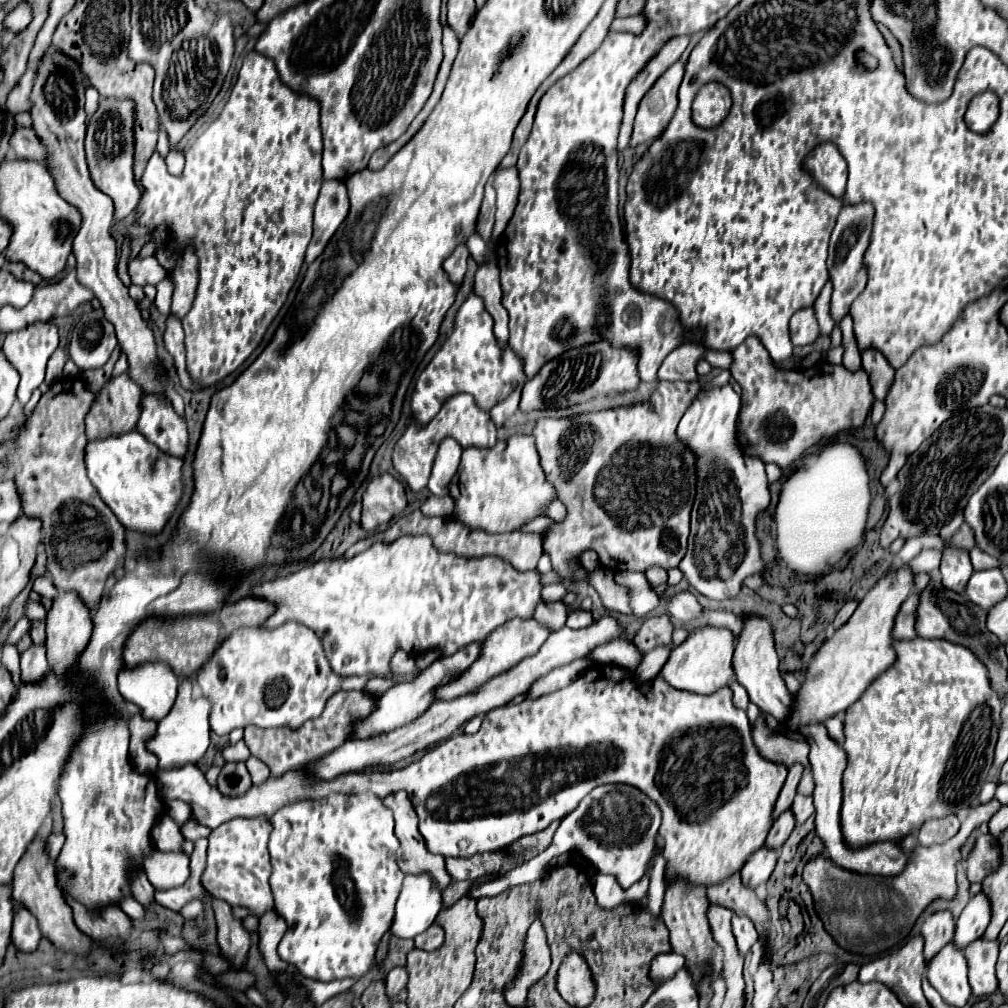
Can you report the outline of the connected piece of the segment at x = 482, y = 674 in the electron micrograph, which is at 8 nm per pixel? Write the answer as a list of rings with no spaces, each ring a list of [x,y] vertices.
[[[514,617],[510,621],[506,621],[502,627],[498,627],[496,631],[492,631],[492,635],[486,637],[486,641],[482,643],[482,649],[480,649],[480,657],[474,661],[474,665],[470,665],[466,671],[462,671],[458,677],[450,679],[448,683],[440,685],[434,695],[438,701],[454,701],[462,695],[468,695],[472,691],[478,691],[484,683],[488,683],[488,679],[496,677],[496,675],[502,675],[504,671],[510,671],[516,663],[520,663],[522,659],[538,653],[540,645],[548,639],[550,635],[550,629],[546,627],[540,627],[538,621],[534,619],[520,619],[520,617]]]

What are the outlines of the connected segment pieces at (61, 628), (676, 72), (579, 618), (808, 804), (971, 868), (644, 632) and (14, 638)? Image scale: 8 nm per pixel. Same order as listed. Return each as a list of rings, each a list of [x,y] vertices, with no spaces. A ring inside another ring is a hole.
[[[60,591],[60,595],[52,601],[52,607],[46,613],[46,649],[48,649],[48,663],[56,675],[66,675],[82,647],[90,641],[92,635],[92,611],[78,595],[78,591]]]
[[[679,60],[644,95],[634,121],[634,133],[630,141],[632,147],[656,139],[668,127],[678,107],[678,87],[682,83],[682,75],[684,63]]]
[[[578,607],[578,609],[572,609],[572,611],[568,613],[568,621],[566,621],[566,625],[578,629],[578,627],[588,627],[592,621],[594,621],[594,619],[592,619],[592,613],[590,613],[590,611],[584,611],[584,609]]]
[[[796,795],[794,803],[792,803],[792,809],[794,813],[794,819],[796,823],[804,823],[812,813],[814,813],[814,803],[812,803],[812,797],[802,797],[802,795]]]
[[[980,835],[966,859],[966,875],[970,883],[980,883],[990,871],[994,871],[994,863],[998,863],[998,841],[994,835]]]
[[[668,615],[648,617],[638,629],[638,633],[634,635],[634,645],[642,649],[642,653],[648,653],[656,647],[670,647],[672,631],[674,631],[674,625]]]
[[[22,617],[22,619],[20,619],[16,625],[14,625],[14,629],[8,633],[8,641],[16,645],[16,643],[18,643],[18,639],[20,639],[20,637],[22,637],[22,635],[24,635],[28,629],[30,629],[30,619]]]

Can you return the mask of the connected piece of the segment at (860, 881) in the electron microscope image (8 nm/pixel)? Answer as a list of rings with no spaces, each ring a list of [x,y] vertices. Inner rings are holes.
[[[992,799],[988,803],[976,805],[970,809],[970,817],[964,821],[962,829],[942,845],[922,847],[918,845],[904,867],[902,873],[894,877],[882,875],[860,875],[854,871],[846,871],[832,861],[828,861],[822,853],[812,855],[804,865],[804,883],[810,887],[814,897],[814,905],[818,907],[824,929],[834,937],[834,941],[852,953],[870,953],[878,955],[896,943],[892,937],[902,939],[914,927],[918,915],[926,909],[926,905],[936,897],[954,897],[956,895],[956,861],[954,851],[962,847],[974,827],[980,827],[984,821],[998,811],[1000,801]]]

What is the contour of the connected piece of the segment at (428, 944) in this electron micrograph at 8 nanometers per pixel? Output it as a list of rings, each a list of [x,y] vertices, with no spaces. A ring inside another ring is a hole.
[[[434,925],[434,927],[430,927],[428,931],[420,933],[420,935],[414,939],[414,943],[416,943],[418,949],[426,949],[426,951],[430,949],[430,951],[434,951],[436,947],[442,945],[442,935],[444,935],[444,931]]]

